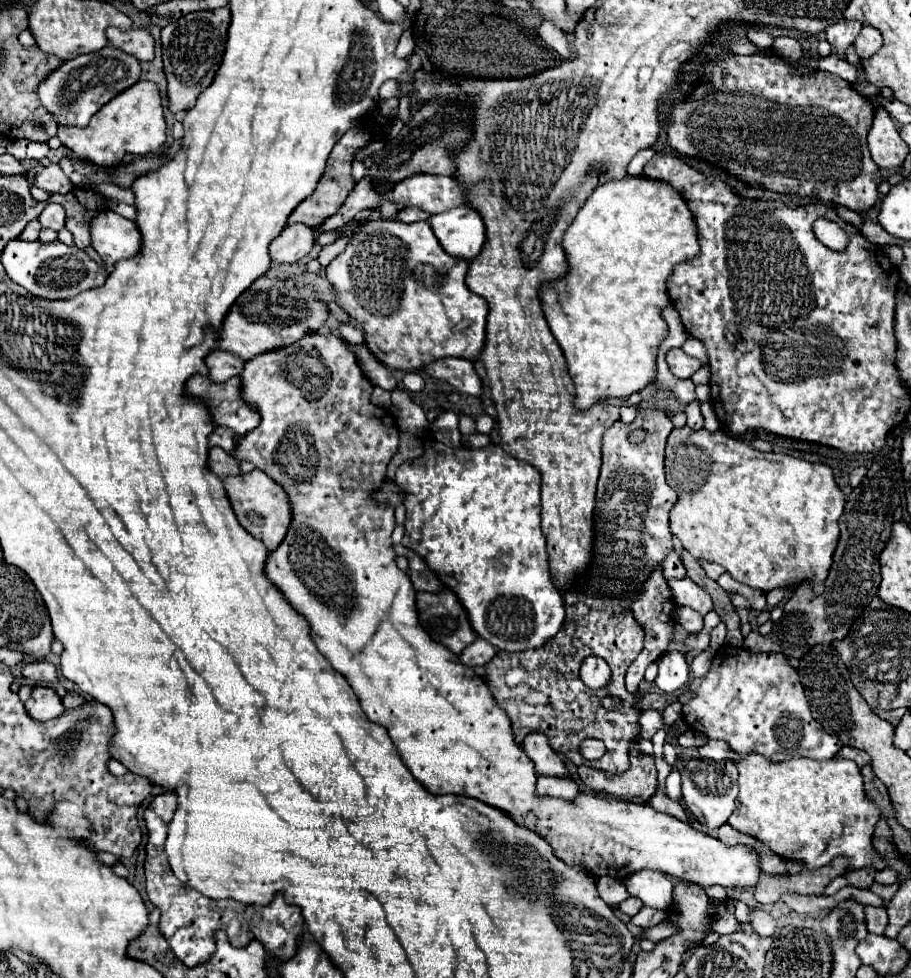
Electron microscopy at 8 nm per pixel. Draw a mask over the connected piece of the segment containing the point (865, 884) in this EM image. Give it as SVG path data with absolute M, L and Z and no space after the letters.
M857 869L857 871L847 873L845 877L849 885L859 887L859 889L869 889L873 885L875 871L871 871L871 869Z

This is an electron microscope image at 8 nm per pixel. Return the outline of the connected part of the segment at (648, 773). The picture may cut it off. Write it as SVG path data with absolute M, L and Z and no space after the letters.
M635 741L629 747L629 763L631 767L619 775L593 771L585 765L581 765L577 773L581 781L595 793L611 795L631 803L647 803L657 789L657 769L653 765L653 757L643 755Z

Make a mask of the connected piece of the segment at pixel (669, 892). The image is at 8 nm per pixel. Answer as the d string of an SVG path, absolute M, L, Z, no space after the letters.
M641 871L625 879L631 897L641 899L653 909L669 909L673 903L673 881L665 873Z

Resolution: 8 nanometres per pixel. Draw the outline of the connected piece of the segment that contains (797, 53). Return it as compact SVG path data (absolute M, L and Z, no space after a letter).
M780 36L774 40L773 50L780 56L798 62L802 59L803 49L798 40Z

